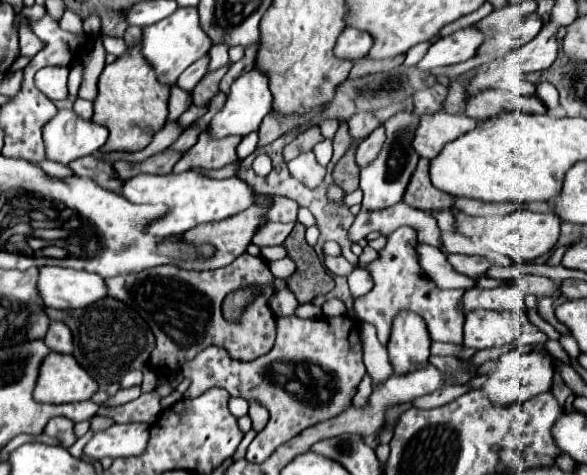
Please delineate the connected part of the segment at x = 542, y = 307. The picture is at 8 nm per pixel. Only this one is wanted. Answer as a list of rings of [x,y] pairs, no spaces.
[[[539,298],[539,314],[541,314],[541,318],[545,318],[555,330],[559,330],[559,332],[563,332],[563,334],[569,334],[569,332],[565,332],[565,328],[561,326],[561,322],[557,322],[557,318],[555,318],[555,314],[553,314],[553,300],[551,300],[551,298]]]

